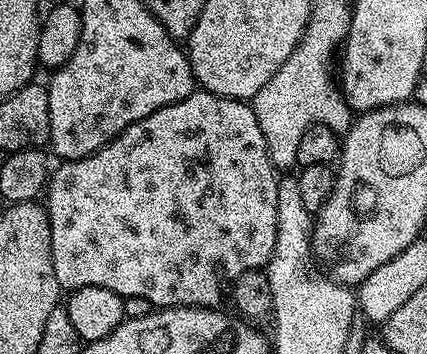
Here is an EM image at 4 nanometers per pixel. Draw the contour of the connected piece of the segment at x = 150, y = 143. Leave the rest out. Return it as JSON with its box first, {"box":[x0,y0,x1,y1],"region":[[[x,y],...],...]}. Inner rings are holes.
{"box":[47,89,279,308],"region":[[[204,89],[194,90],[183,101],[159,109],[145,119],[132,123],[121,135],[116,135],[106,147],[100,147],[82,159],[70,159],[54,170],[47,184],[47,210],[51,225],[51,261],[55,265],[55,277],[66,292],[72,293],[87,285],[99,285],[111,289],[122,297],[147,297],[154,308],[211,307],[216,308],[221,298],[226,298],[227,288],[243,273],[264,268],[275,249],[275,233],[279,225],[277,180],[278,168],[273,166],[267,153],[267,141],[263,141],[263,129],[255,117],[252,106],[239,99],[224,99]]]}

